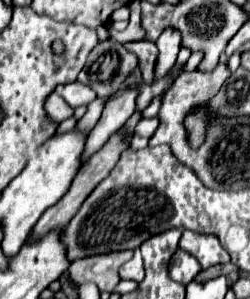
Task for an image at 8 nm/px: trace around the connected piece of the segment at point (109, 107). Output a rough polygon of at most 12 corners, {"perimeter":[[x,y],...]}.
{"perimeter":[[124,92],[104,106],[86,138],[82,162],[88,162],[136,112],[136,92]]}

